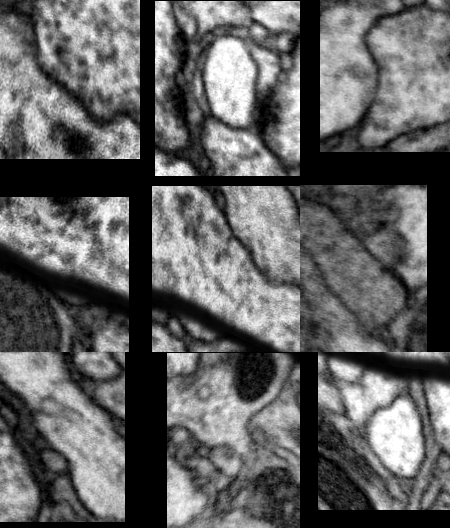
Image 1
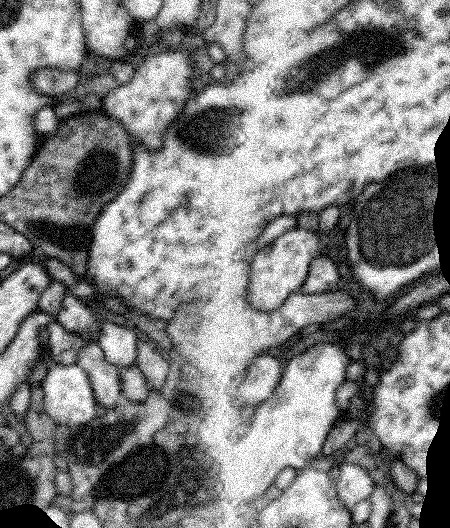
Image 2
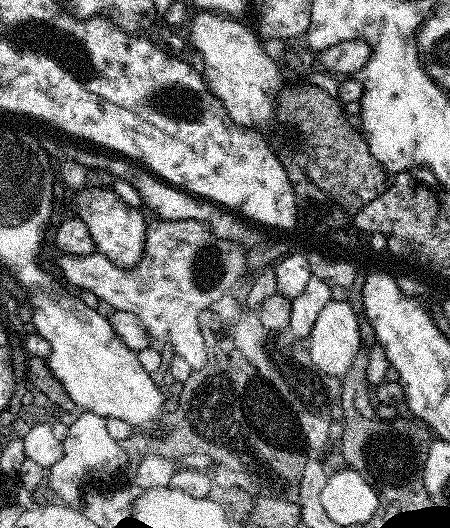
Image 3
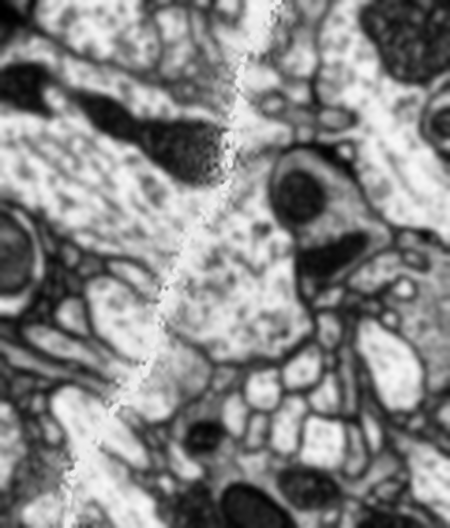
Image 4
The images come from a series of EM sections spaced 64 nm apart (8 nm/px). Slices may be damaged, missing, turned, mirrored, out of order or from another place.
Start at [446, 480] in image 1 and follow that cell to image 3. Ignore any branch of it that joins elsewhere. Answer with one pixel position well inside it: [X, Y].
[390, 395]

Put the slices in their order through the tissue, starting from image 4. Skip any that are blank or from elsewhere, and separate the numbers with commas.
4, 2, 3, 1

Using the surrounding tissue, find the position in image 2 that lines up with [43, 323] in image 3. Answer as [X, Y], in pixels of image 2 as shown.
[346, 366]

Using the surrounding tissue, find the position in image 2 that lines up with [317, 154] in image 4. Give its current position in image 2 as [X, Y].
[77, 127]

